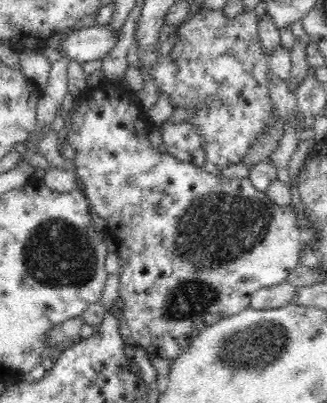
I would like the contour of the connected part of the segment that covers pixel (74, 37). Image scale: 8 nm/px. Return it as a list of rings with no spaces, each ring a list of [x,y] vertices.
[[[95,24],[72,31],[59,45],[62,55],[83,64],[86,61],[103,59],[117,44],[119,35],[112,24]]]

